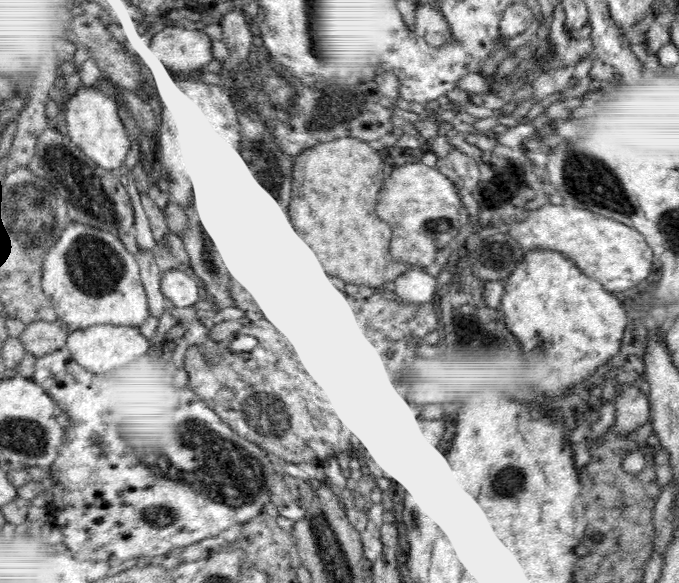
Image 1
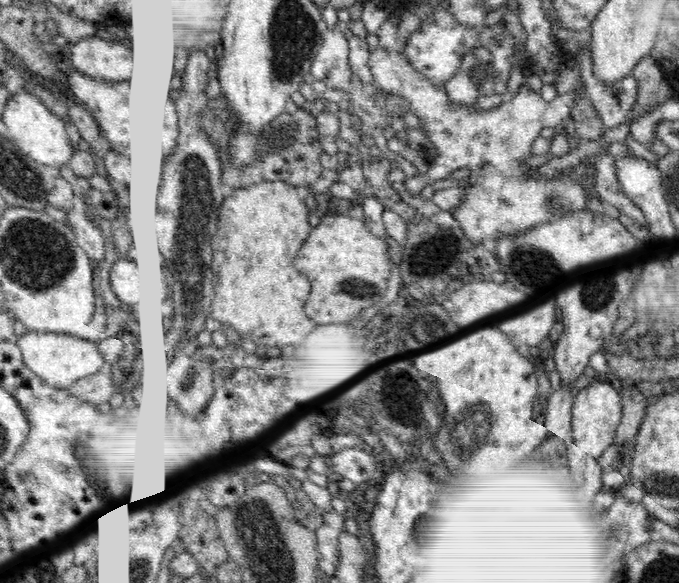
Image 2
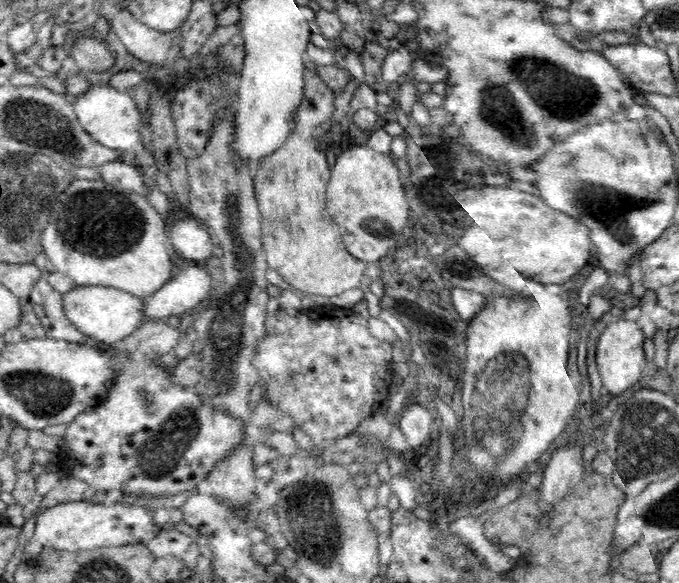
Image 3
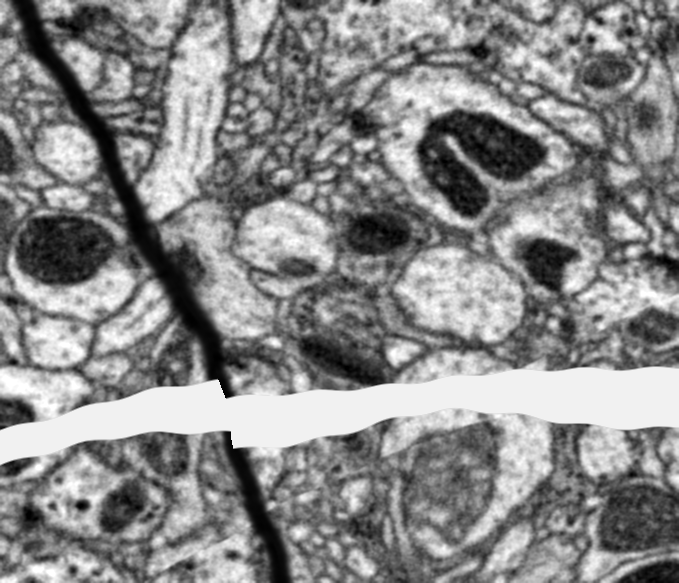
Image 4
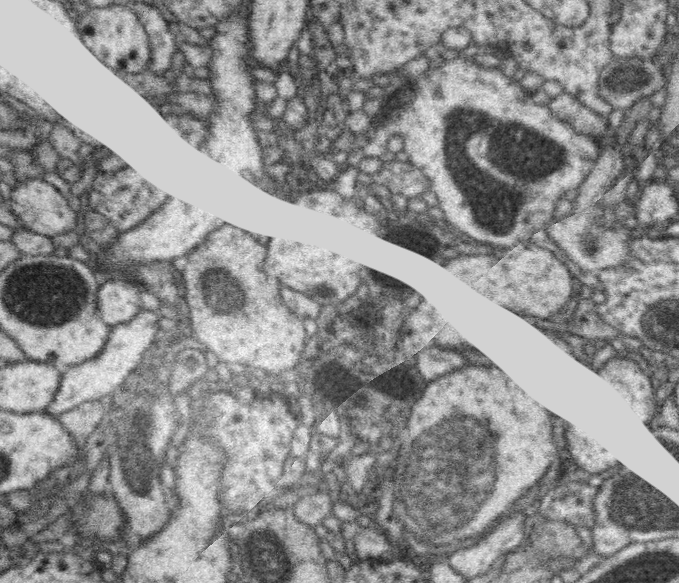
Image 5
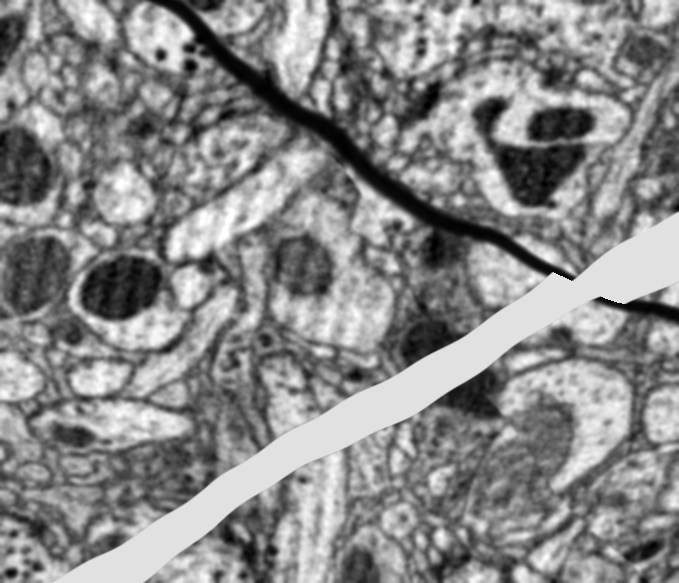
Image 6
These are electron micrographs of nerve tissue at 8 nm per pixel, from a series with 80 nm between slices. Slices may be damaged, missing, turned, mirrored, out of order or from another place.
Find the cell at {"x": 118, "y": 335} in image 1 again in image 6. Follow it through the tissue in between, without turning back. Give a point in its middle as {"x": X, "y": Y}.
{"x": 96, "y": 379}

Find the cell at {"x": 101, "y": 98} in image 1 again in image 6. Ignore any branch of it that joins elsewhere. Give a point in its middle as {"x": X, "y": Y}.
{"x": 120, "y": 195}

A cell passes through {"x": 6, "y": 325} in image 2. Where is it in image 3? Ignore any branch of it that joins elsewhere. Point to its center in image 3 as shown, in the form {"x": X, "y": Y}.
{"x": 18, "y": 280}

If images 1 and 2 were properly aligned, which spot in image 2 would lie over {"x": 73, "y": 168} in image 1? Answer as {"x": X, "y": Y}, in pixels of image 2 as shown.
{"x": 6, "y": 156}

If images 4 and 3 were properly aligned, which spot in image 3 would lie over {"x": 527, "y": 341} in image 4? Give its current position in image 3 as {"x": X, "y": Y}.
{"x": 581, "y": 285}

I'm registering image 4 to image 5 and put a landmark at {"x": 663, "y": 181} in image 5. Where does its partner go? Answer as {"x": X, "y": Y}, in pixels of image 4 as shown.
{"x": 621, "y": 202}

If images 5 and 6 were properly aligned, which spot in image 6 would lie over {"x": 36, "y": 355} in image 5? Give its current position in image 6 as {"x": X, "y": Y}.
{"x": 111, "y": 346}

